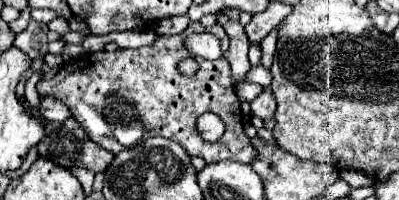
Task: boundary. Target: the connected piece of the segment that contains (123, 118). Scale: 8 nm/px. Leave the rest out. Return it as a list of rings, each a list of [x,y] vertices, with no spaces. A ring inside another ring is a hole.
[[[194,22],[182,34],[160,36],[156,44],[148,48],[118,50],[112,54],[92,52],[88,58],[84,56],[66,62],[54,78],[38,82],[38,94],[62,100],[70,108],[76,122],[80,122],[88,138],[112,154],[118,154],[120,150],[134,146],[144,138],[164,136],[180,144],[188,154],[202,156],[206,162],[238,160],[250,164],[256,152],[250,144],[250,138],[244,134],[244,118],[240,128],[240,100],[230,78],[228,60],[200,58],[200,70],[196,76],[182,76],[178,72],[178,62],[192,56],[184,42],[194,32],[218,34],[222,50],[228,50],[228,34],[220,24],[214,24],[206,30]],[[204,112],[216,112],[226,124],[224,136],[214,144],[202,140],[196,130],[196,120]]]

